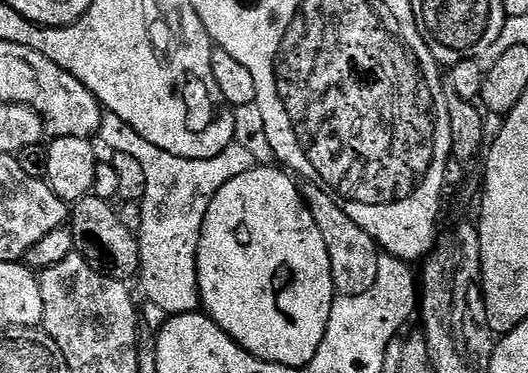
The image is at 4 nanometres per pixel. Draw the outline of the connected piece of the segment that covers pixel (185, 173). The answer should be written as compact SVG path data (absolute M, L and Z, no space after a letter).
M117 118L103 121L100 140L118 152L127 152L146 175L146 198L141 201L146 214L140 233L140 281L146 291L145 299L160 306L167 317L199 311L202 294L198 285L198 247L208 206L224 182L255 167L253 154L235 142L211 160L180 158L146 140L135 128L127 128Z

